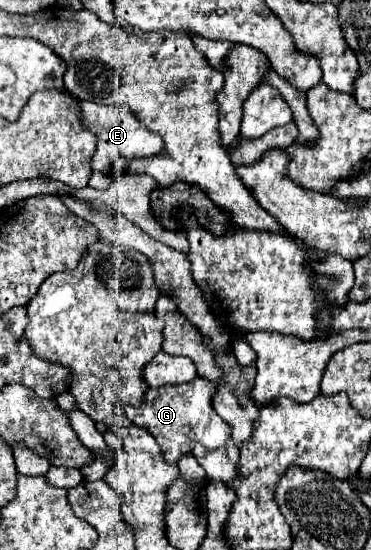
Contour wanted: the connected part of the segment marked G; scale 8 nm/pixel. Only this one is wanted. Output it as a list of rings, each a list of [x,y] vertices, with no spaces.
[[[197,376],[191,382],[149,388],[141,406],[127,406],[125,412],[137,426],[147,428],[157,438],[165,460],[177,462],[183,454],[191,452],[191,444],[195,442],[201,442],[207,450],[215,450],[231,438],[231,426],[213,410],[215,392],[217,382]]]

